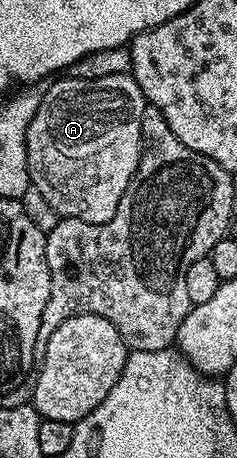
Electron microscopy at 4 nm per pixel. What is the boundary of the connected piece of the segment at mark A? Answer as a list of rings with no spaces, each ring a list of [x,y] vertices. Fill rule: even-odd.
[[[96,85],[73,99],[60,99],[45,107],[36,107],[24,133],[28,147],[28,178],[31,186],[46,197],[50,209],[63,218],[81,219],[82,222],[107,225],[115,217],[119,203],[126,199],[140,169],[142,144],[145,142],[142,121],[146,100],[137,85],[117,87]]]

